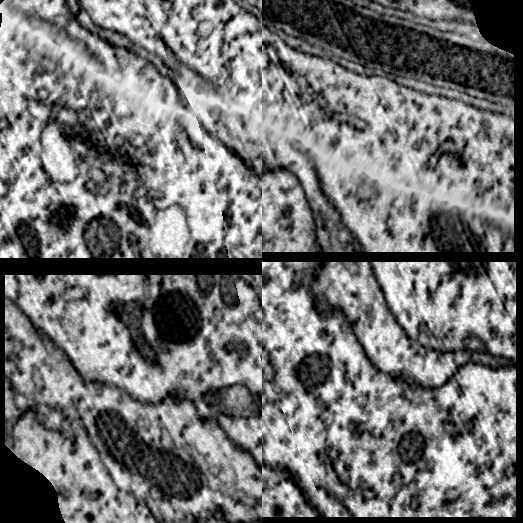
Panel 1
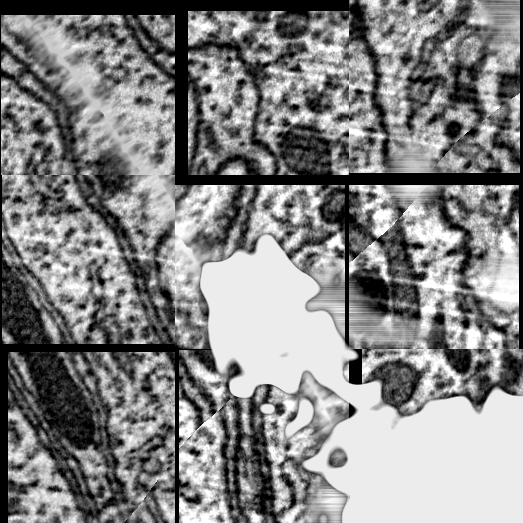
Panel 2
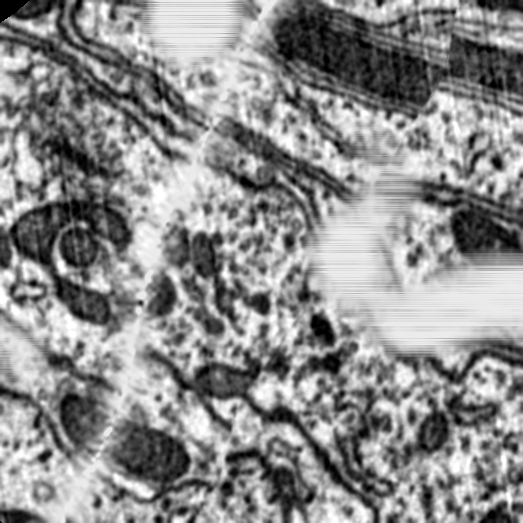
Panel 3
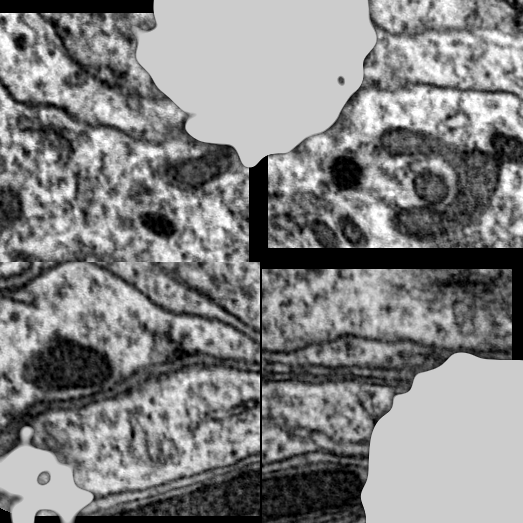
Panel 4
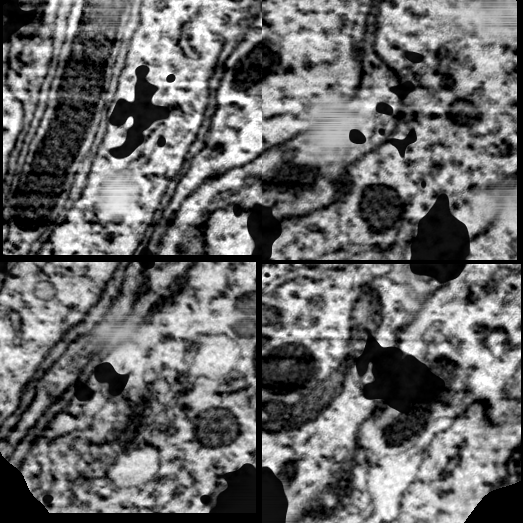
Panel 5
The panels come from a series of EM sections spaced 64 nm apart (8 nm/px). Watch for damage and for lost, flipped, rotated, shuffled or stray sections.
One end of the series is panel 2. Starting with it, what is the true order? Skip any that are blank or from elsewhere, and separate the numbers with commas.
2, 5, 1, 3, 4

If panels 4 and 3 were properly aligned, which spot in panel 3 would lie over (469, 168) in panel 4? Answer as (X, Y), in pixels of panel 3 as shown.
(38, 243)

